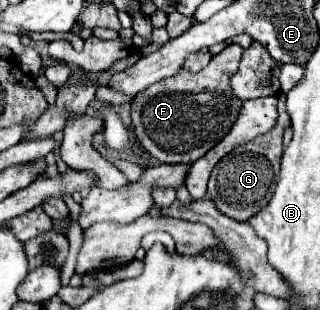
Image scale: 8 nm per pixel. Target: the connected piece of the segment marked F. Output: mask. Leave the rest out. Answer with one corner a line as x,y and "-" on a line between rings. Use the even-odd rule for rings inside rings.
231,44
221,54
213,56
209,66
205,66
203,70
199,72
179,70
175,76
169,76
163,82
155,82
153,86
137,94
131,102
131,126
139,140
139,146
149,156
157,158
163,164
191,164
199,160
203,154
207,154
231,130
241,110
243,102
235,98
231,92
231,76
237,72
241,54
243,54
243,48
239,44

